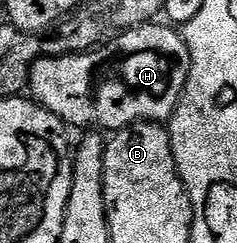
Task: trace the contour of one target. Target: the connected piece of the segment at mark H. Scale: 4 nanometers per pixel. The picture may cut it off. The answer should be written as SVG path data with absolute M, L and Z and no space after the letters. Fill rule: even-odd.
M151 21L119 34L122 36L118 39L118 76L115 79L102 79L98 83L93 54L43 54L30 67L29 98L51 111L70 129L90 129L94 122L106 122L110 127L121 129L139 121L161 124L169 120L190 75L190 50L173 26L158 25Z

